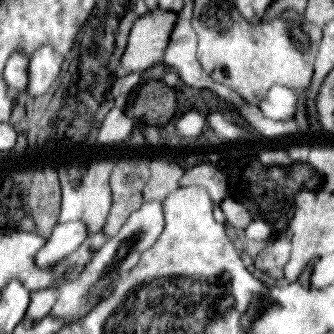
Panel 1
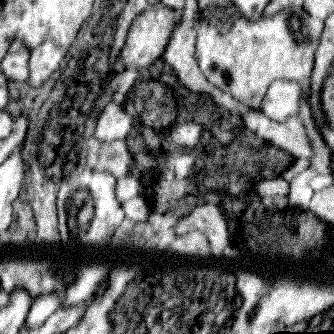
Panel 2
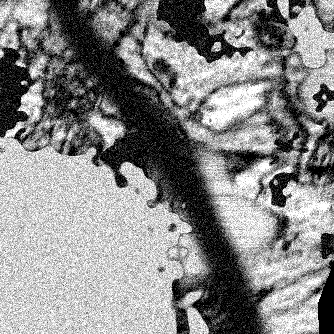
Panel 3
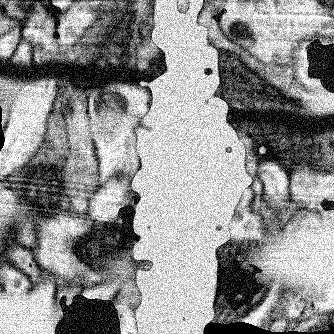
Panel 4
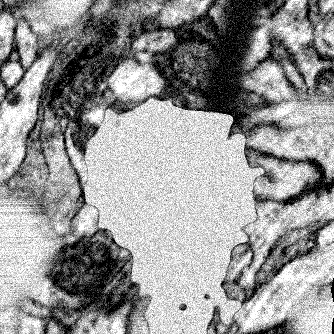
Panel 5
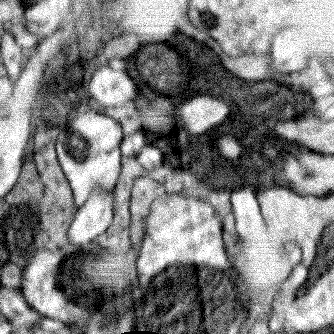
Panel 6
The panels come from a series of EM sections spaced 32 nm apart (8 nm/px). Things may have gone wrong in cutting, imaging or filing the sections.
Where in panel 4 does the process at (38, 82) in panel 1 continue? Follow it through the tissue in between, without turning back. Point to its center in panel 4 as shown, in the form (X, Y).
(72, 26)

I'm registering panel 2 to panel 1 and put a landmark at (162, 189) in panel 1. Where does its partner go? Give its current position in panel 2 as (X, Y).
(162, 241)

